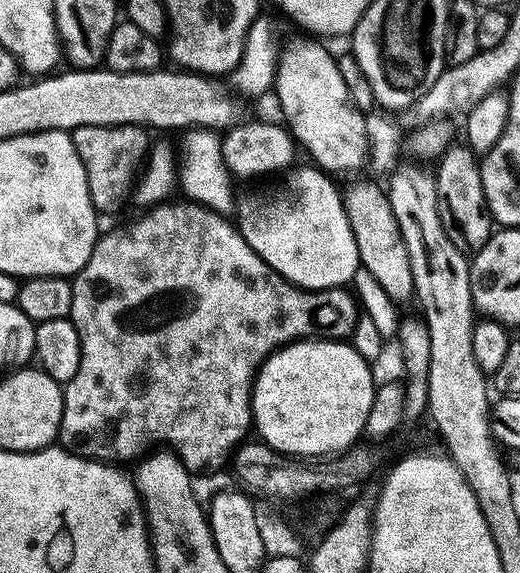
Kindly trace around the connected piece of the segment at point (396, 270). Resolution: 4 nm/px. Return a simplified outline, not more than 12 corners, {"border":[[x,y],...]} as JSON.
{"border":[[370,181],[342,202],[367,269],[394,302],[414,297],[389,192]]}

